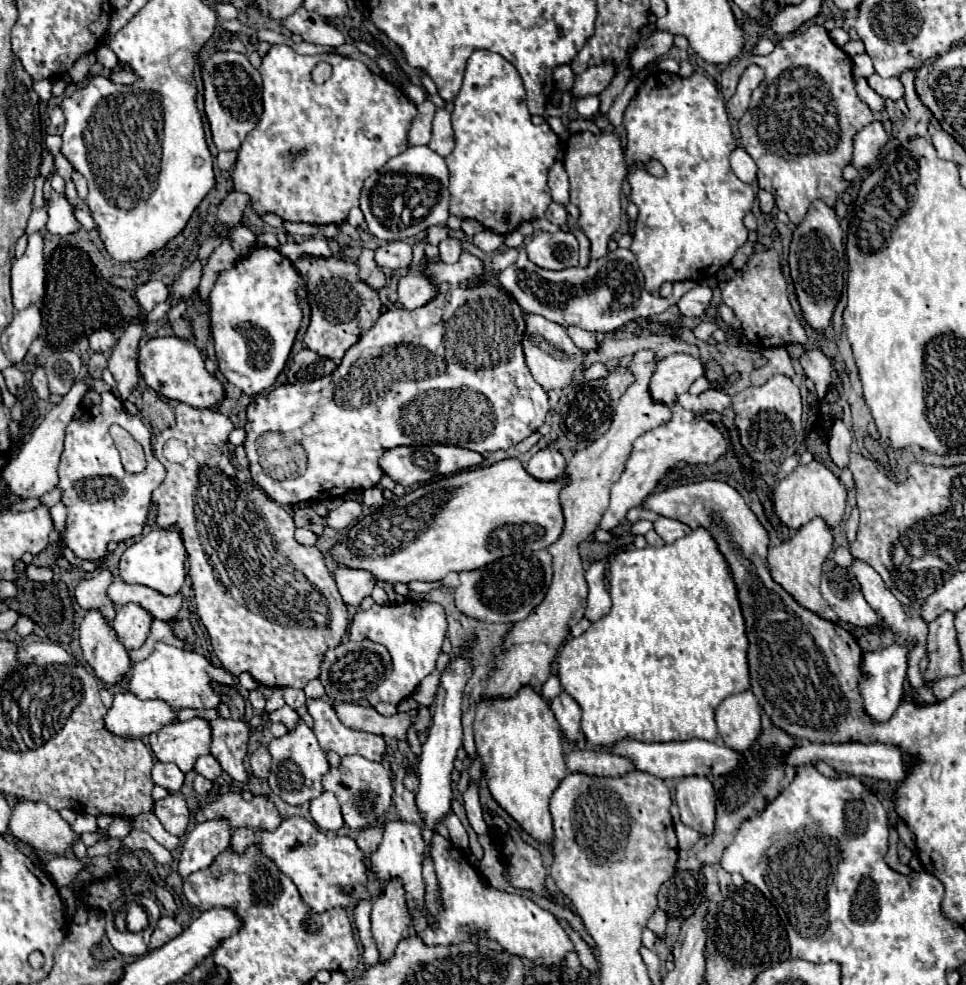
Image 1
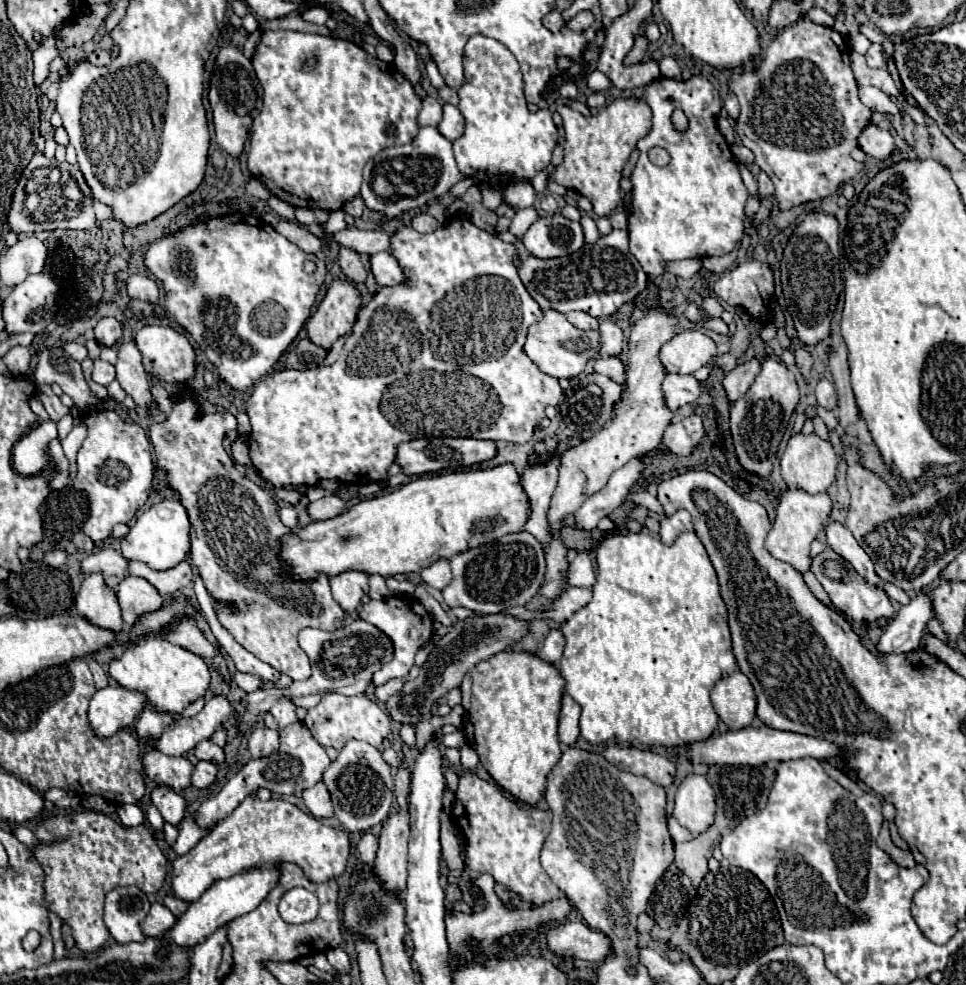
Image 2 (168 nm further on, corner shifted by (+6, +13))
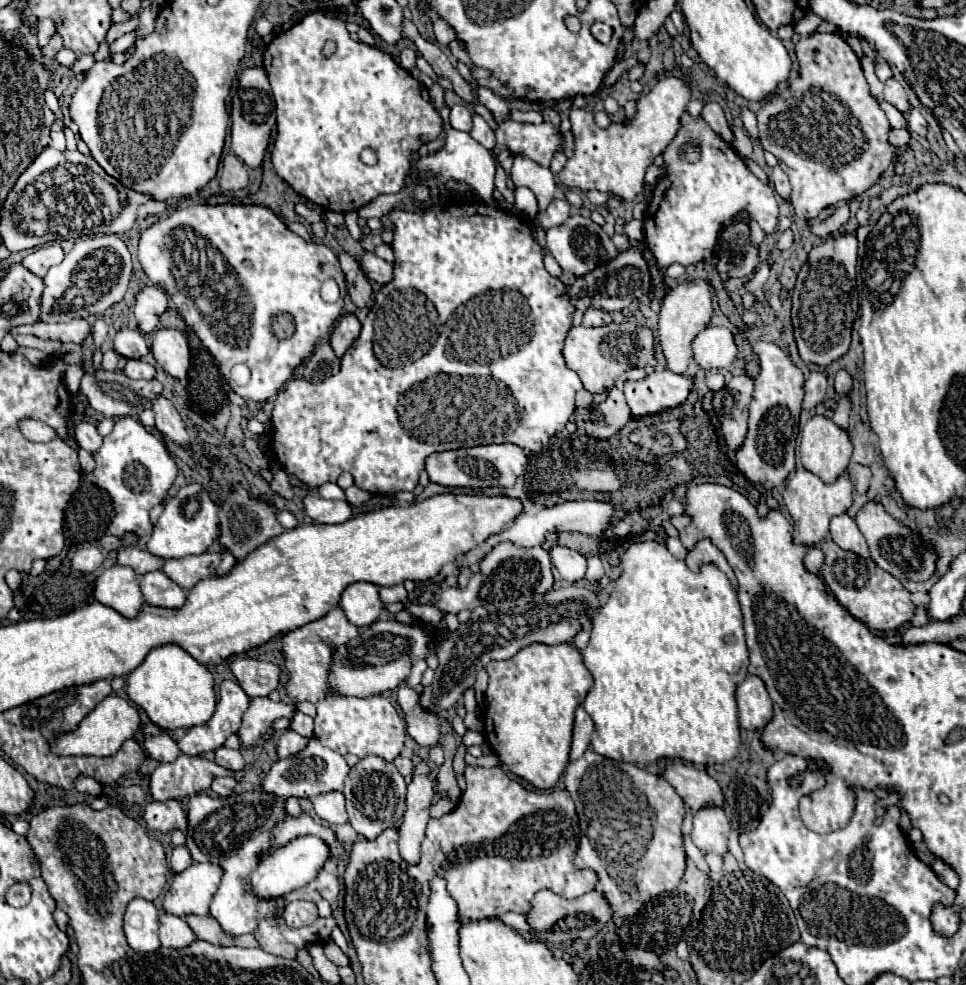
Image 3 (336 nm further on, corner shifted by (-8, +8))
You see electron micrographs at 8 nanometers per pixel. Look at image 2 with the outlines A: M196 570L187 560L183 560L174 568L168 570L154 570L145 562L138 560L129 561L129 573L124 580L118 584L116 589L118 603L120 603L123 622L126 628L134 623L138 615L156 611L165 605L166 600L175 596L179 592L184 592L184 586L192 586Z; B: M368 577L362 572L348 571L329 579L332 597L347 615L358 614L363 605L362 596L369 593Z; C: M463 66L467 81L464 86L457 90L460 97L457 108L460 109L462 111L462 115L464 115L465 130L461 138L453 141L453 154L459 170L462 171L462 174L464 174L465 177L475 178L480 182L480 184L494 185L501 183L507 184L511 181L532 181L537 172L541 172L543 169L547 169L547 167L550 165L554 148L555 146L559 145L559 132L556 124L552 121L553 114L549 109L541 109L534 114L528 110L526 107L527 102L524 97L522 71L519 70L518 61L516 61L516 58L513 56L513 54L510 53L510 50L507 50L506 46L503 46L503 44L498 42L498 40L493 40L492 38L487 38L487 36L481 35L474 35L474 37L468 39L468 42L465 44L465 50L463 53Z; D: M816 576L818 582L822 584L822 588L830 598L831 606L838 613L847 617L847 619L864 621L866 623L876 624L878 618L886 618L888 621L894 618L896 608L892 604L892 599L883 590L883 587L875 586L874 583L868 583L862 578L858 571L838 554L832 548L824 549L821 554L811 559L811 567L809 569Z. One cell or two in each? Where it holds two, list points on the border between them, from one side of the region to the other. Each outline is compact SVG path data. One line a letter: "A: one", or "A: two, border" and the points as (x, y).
A: two, border (128, 574), (145, 578), (166, 599)
B: one
C: one
D: one

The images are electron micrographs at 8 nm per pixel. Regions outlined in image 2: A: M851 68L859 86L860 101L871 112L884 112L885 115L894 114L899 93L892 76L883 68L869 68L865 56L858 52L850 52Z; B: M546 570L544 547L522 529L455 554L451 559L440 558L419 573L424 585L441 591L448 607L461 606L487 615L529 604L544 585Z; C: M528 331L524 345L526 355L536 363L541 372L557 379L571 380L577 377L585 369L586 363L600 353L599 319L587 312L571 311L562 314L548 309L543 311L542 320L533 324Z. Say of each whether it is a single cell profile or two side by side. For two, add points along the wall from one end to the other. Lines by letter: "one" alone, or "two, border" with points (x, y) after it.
A: two, border (859, 87), (861, 85), (873, 85), (894, 98)
B: two, border (449, 559), (452, 576), (449, 582), (440, 590)
C: two, border (565, 314), (565, 317), (571, 323), (581, 329), (598, 329)

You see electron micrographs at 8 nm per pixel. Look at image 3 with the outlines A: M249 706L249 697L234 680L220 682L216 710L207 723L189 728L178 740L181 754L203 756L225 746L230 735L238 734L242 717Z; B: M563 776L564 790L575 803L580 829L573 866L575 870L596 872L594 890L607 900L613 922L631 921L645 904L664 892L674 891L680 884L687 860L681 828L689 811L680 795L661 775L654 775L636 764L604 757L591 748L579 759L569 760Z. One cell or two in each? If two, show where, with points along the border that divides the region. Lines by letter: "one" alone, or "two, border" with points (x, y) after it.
A: one
B: one

